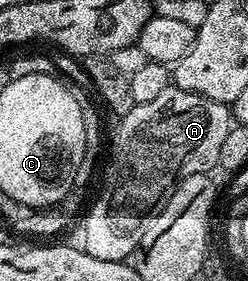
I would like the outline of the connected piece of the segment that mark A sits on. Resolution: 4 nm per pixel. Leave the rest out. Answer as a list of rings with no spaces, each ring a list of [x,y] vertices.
[[[170,87],[158,99],[150,99],[150,103],[133,105],[125,117],[119,118],[118,124],[112,137],[112,158],[104,173],[104,190],[84,221],[82,245],[90,253],[114,255],[117,261],[128,261],[139,249],[146,227],[166,207],[173,189],[190,175],[208,173],[219,166],[222,142],[230,128],[230,109],[225,102]]]

